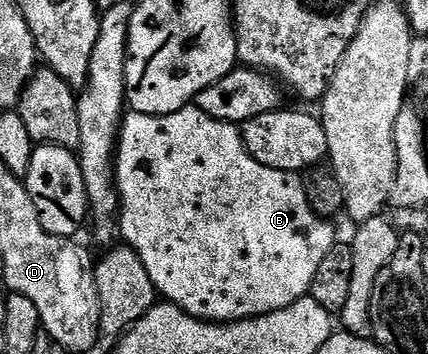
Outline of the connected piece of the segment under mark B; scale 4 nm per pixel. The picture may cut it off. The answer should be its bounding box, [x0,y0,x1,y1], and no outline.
[116,104,336,322]

